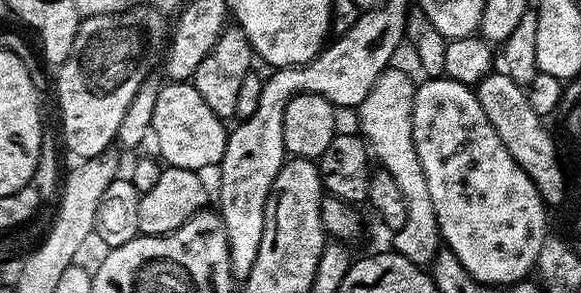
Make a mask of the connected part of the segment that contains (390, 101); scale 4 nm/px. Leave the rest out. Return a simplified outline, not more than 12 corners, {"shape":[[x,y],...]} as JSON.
{"shape":[[387,68],[359,130],[408,205],[393,250],[430,265],[440,250],[411,113],[413,78]]}

